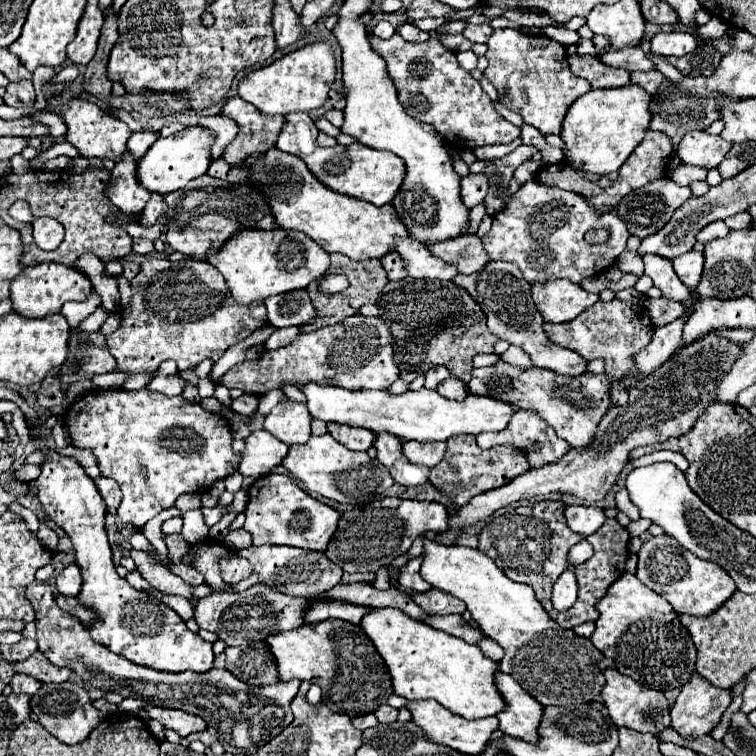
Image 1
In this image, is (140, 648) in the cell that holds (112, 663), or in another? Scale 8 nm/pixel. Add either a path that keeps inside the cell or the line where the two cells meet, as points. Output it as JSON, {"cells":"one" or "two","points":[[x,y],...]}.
{"cells":"two","points":[[90,627],[90,634],[96,642],[108,646],[114,654],[119,654],[126,658],[126,660],[134,662],[134,664],[164,672],[190,671]]}

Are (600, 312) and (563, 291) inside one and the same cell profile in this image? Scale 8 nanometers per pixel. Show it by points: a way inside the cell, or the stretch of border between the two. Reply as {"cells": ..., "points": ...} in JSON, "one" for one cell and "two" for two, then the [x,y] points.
{"cells":"two","points":[[545,322],[563,324],[574,321],[574,318],[580,316],[584,310],[590,309],[590,306],[596,304],[599,299]]}

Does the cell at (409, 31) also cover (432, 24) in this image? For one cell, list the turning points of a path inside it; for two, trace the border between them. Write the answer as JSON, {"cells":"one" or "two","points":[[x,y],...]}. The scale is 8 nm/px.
{"cells":"two","points":[[408,22],[414,24],[415,26],[418,26],[418,28],[423,30],[423,32],[429,32]]}

